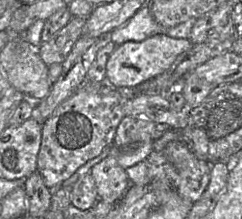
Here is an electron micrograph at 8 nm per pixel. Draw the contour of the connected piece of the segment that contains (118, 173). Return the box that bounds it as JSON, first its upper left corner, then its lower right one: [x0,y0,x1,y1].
[90,154,130,203]

